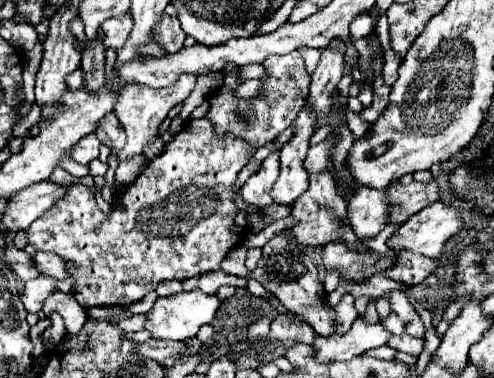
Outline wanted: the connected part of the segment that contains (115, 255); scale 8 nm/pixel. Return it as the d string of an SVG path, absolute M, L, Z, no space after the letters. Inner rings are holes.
M192 119L176 137L172 137L170 143L166 143L164 153L152 159L136 181L118 195L118 203L114 193L110 213L100 211L90 187L72 185L68 189L68 197L56 201L52 209L30 225L28 243L36 251L56 253L64 259L68 277L74 279L72 293L82 307L132 305L164 281L184 281L188 277L220 269L220 261L234 245L242 241L242 233L246 229L250 205L246 205L240 195L232 191L232 183L248 165L252 155L254 149L246 141L236 139L230 133L218 137L208 119Z

